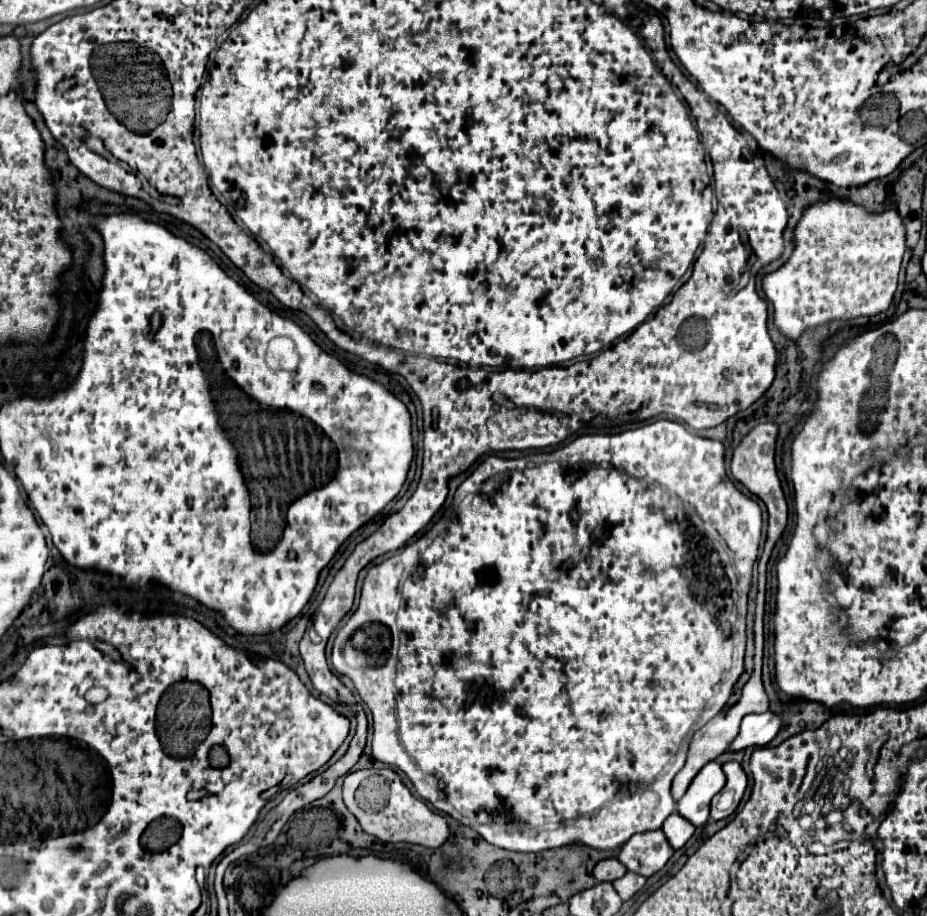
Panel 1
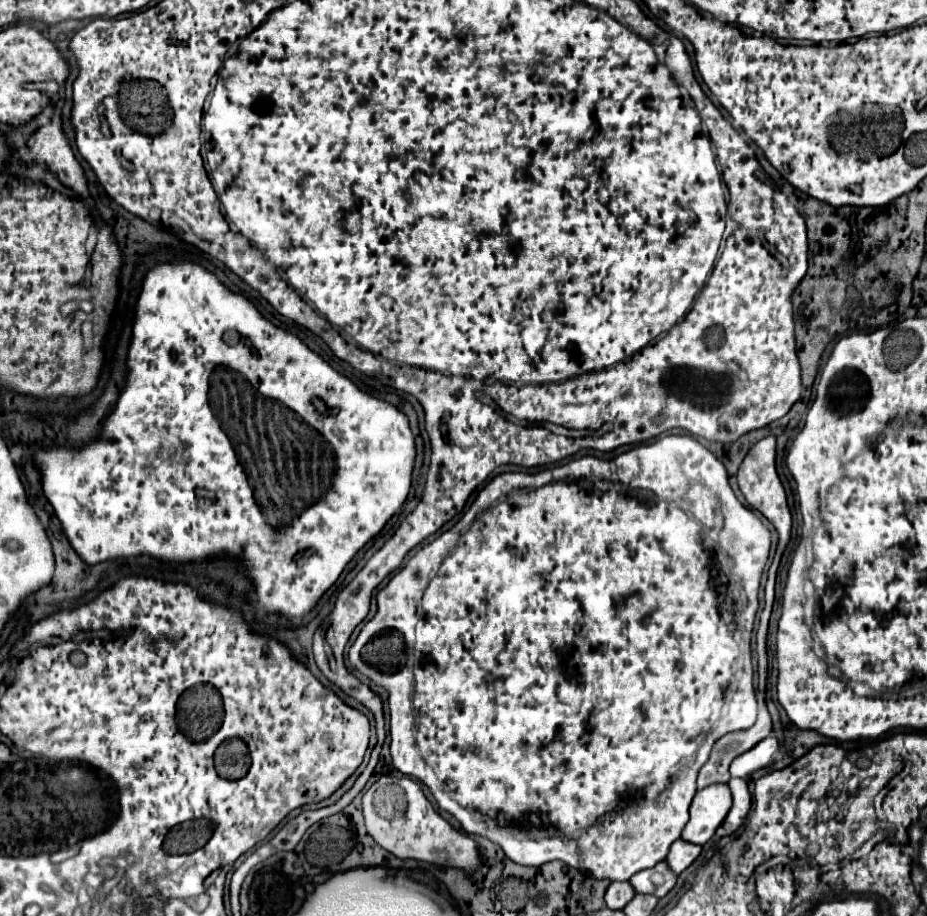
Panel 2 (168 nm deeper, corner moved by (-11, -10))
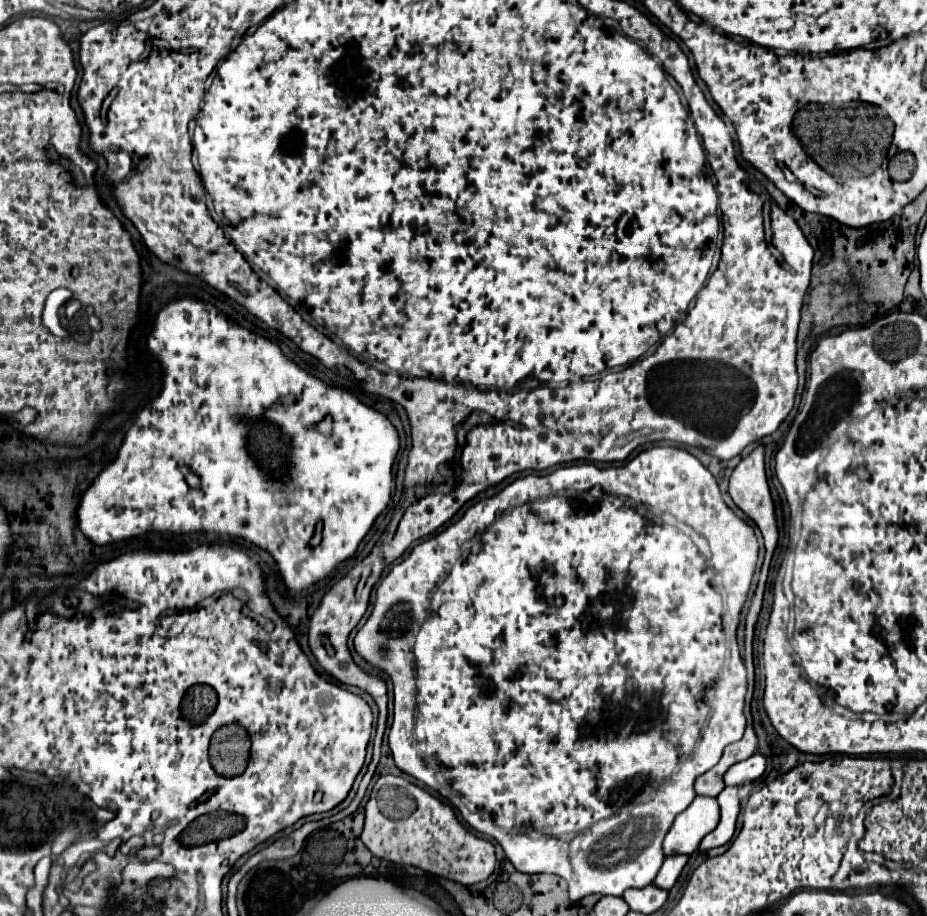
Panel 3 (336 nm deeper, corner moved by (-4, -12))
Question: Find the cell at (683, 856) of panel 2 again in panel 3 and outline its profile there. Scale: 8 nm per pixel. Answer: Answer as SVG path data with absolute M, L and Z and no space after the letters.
M667 856L661 870L659 870L659 874L657 874L657 878L653 880L653 884L657 888L671 890L685 864L687 864L687 856Z

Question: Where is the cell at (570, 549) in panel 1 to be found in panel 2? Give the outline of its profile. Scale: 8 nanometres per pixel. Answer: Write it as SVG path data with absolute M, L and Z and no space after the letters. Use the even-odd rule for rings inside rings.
M670 434L670 436L662 436L662 438L658 438L658 440L654 440L654 444L642 444L642 446L636 446L636 448L632 448L632 450L628 450L628 452L622 452L622 454L618 454L618 456L616 456L616 458L612 458L612 460L602 460L602 458L596 458L596 456L582 456L582 458L578 458L578 460L572 460L572 462L568 462L568 464L562 464L562 466L554 466L554 468L546 468L546 470L542 470L542 472L538 472L538 474L524 474L524 472L504 472L504 474L498 474L498 476L496 476L496 478L492 478L492 480L490 480L490 482L488 482L488 484L486 484L486 486L484 486L484 488L482 488L482 490L480 490L480 492L478 492L478 496L476 496L476 500L474 500L474 502L472 502L472 506L470 506L470 508L468 508L468 512L466 512L466 514L464 514L464 516L462 516L462 518L460 518L460 520L458 520L458 524L456 524L456 526L452 526L452 528L450 528L450 530L448 530L448 532L444 532L444 534L442 534L442 536L438 536L438 538L436 538L436 540L434 540L434 542L430 542L430 544L428 544L428 546L424 546L424 548L420 548L420 550L418 550L418 552L416 552L416 554L414 554L414 556L412 556L412 558L410 558L410 560L408 560L408 564L406 564L406 566L404 566L404 568L400 568L400 570L398 570L398 572L396 572L396 574L394 574L394 576L392 576L392 578L390 578L390 582L388 582L388 584L386 584L386 586L384 586L384 588L382 588L382 590L380 590L380 592L378 592L378 594L376 594L376 602L378 602L378 612L376 612L376 614L374 614L374 618L372 618L372 620L370 620L370 622L366 622L366 624L364 624L364 628L362 628L362 630L360 630L360 634L358 634L358 638L356 638L356 640L354 640L354 644L352 644L352 646L350 646L350 650L348 650L348 662L350 662L350 664L352 664L352 666L354 666L354 668L356 668L356 670L358 670L358 672L360 672L360 674L362 674L362 676L366 676L366 678L370 678L370 680L372 680L372 682L374 682L374 684L378 684L378 686L380 686L380 688L384 688L384 690L386 690L386 692L388 692L388 708L390 708L390 738L392 738L392 740L390 740L390 756L392 756L392 764L394 764L394 768L396 768L396 770L400 770L400 772L402 772L402 774L406 774L406 776L412 776L412 778L418 778L418 780L420 780L420 782L426 782L426 786L428 786L428 788L430 788L430 792L432 792L432 796L434 796L434 800L436 800L436 804L438 804L438 808L440 808L440 810L444 810L444 812L448 812L448 814L452 814L452 816L454 816L454 818L456 818L456 820L458 820L458 822L460 822L460 826L462 826L462 828L464 828L464 830L466 830L466 832L468 832L468 834L476 834L476 836L484 836L484 838L488 838L488 840L492 840L492 842L496 842L496 844L498 844L498 846L500 846L500 848L502 848L502 850L504 850L504 854L506 854L506 856L508 856L508 858L510 858L510 860L512 860L512 862L516 862L516 864L522 864L522 866L542 866L542 864L546 864L546 862L552 862L552 860L562 860L562 862L566 862L566 864L568 864L568 866L572 866L572 868L578 868L578 870L582 870L582 872L584 872L584 874L588 874L588 876L592 876L592 878L598 878L598 880L602 880L602 878L608 878L608 880L630 880L630 876L632 876L632 874L636 874L636 872L640 872L640 870L644 870L644 868L652 868L652 866L654 866L654 864L658 864L658 862L660 862L660 860L664 860L664 858L666 858L666 854L668 854L668 850L670 850L670 844L672 844L672 842L674 842L674 840L678 840L678 838L680 838L680 832L682 832L682 828L684 828L684 826L686 826L686 822L688 822L688 806L690 806L690 802L692 802L692 798L694 798L694 796L695 796L695 794L696 794L696 776L698 776L698 770L700 770L700 766L702 766L702 764L704 764L704 762L706 762L706 760L708 760L708 754L710 754L710 748L712 748L712 744L714 744L714 742L716 742L716 740L718 740L718 736L722 736L722 734L728 734L728 732L732 732L732 730L742 730L742 728L748 728L748 726L752 726L752 724L754 724L754 722L756 722L756 696L754 696L754 686L752 686L752 672L754 672L754 668L752 668L752 656L750 656L750 638L752 638L752 626L754 626L754 618L756 618L756 615L757 615L757 611L758 611L758 588L760 588L760 576L762 576L762 570L764 570L764 566L766 566L766 562L768 562L768 554L770 554L770 530L768 530L768 528L766 528L766 526L764 526L764 524L762 524L762 522L760 522L760 518L758 518L758 516L756 516L756 514L754 514L754 512L752 512L752 510L750 510L750 508L746 508L746 506L742 506L742 504L740 504L740 502L738 502L738 498L736 498L736 496L734 496L734 490L732 490L732 488L730 488L730 484L728 484L728 472L726 472L726 466L724 466L724 464L722 464L722 462L720 462L720 460L718 460L718 458L694 458L694 456L702 456L702 450L708 450L708 448L704 448L704 446L702 446L702 444L700 444L700 442L698 442L698 440L696 440L696 438L694 438L694 436L688 436L688 434ZM528 482L548 482L548 484L542 484L542 486L538 486L538 488L528 488Z

